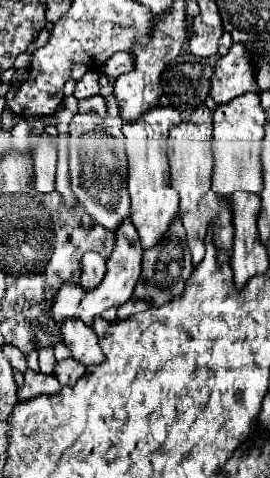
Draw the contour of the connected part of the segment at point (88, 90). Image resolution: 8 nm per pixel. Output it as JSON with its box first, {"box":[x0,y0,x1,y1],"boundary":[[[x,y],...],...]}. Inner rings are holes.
{"box":[74,70,100,100],"boundary":[[[88,70],[88,72],[84,74],[84,78],[76,84],[74,96],[76,96],[78,100],[82,100],[82,98],[90,98],[90,96],[94,96],[94,94],[98,94],[98,92],[100,92],[98,72],[96,72],[96,70]]]}

